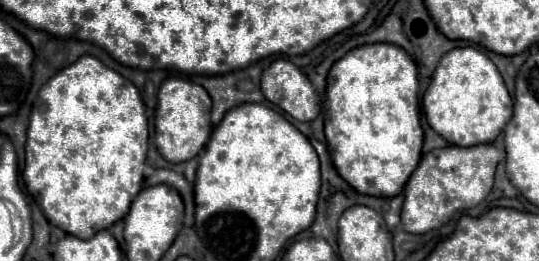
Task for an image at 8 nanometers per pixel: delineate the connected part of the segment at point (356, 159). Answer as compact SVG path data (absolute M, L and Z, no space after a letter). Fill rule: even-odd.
M361 45L349 51L343 59L335 61L327 75L323 112L327 112L327 121L324 123L327 147L339 175L363 195L399 195L422 157L423 129L419 121L419 109L417 64L407 57L407 51L399 45Z

